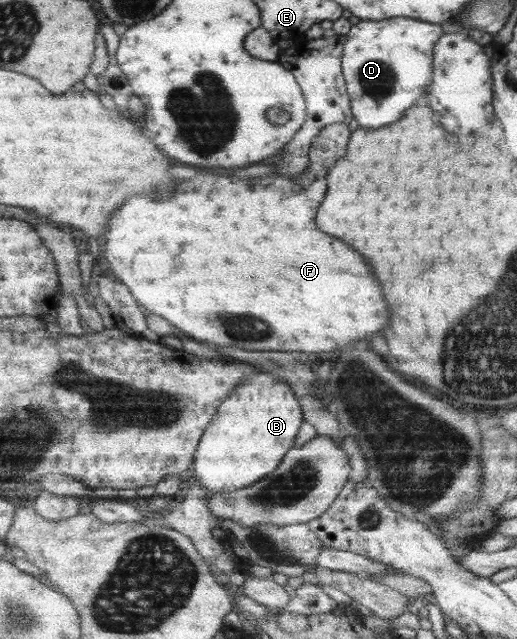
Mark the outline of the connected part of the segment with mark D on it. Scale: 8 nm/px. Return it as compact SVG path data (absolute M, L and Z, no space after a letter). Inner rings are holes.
M402 16L376 21L353 21L343 44L342 68L347 82L347 92L350 94L352 113L359 127L380 129L384 125L398 121L408 107L426 103L426 93L432 83L434 46L443 32L440 26L440 24Z

